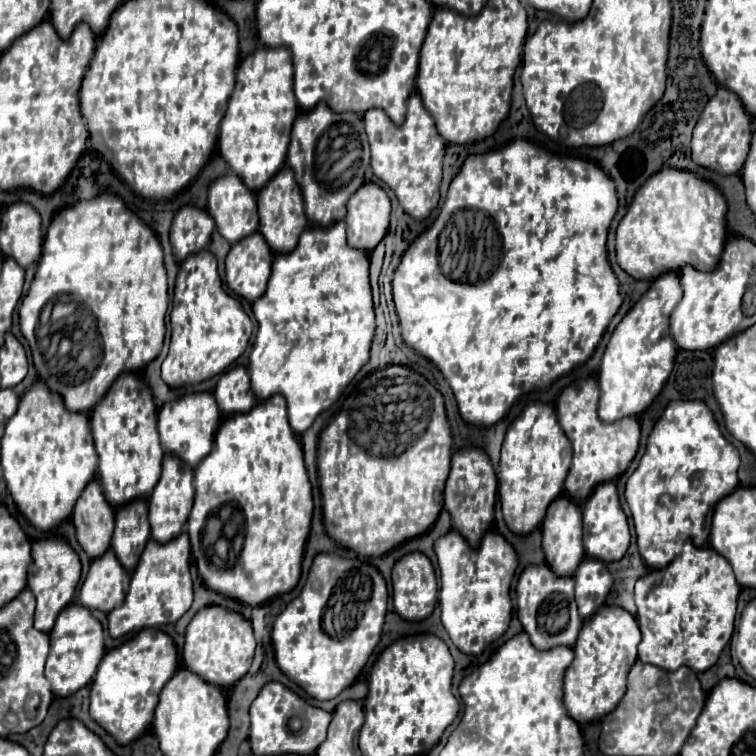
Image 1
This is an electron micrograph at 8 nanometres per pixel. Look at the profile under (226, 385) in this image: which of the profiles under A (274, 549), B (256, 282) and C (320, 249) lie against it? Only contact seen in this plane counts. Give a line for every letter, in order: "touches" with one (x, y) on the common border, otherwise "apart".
A: touches (241, 412)
B: apart
C: touches (251, 386)

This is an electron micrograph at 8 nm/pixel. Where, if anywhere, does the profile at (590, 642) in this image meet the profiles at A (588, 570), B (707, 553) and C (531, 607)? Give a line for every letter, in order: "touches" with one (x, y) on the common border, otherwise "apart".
A: touches (594, 611)
B: touches (640, 636)
C: touches (578, 633)

